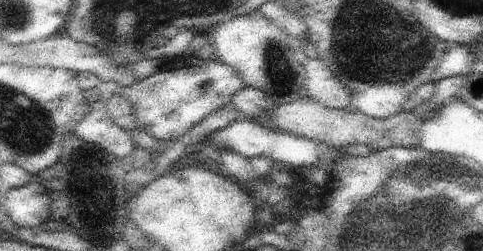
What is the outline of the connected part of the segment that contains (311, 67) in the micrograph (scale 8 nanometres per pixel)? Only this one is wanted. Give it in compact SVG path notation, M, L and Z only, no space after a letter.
M307 58L306 62L302 67L308 96L327 108L344 109L352 106L351 91L335 77L323 60Z

